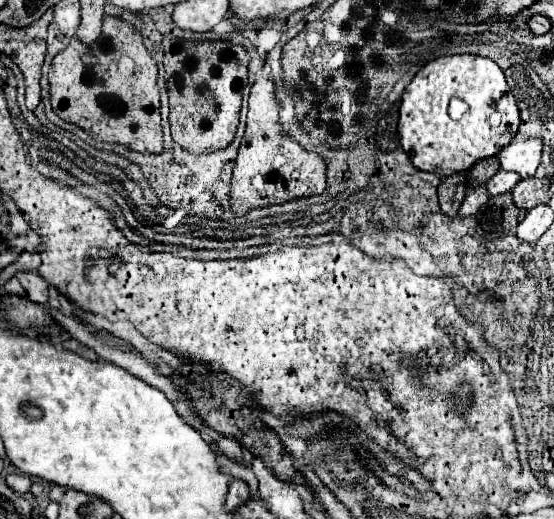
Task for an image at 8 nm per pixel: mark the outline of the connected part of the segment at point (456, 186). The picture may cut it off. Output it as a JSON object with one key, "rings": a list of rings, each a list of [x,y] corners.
{"rings":[[[458,172],[454,176],[448,176],[438,186],[438,202],[444,216],[456,216],[458,208],[466,196],[466,176],[464,172]]]}

